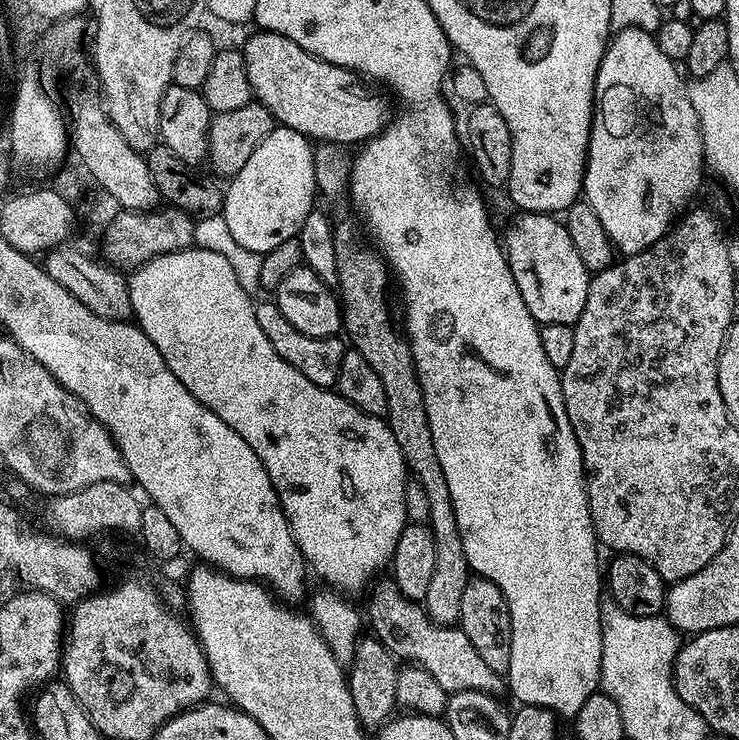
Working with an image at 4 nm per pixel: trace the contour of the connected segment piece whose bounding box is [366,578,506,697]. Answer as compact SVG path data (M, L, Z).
M377 579L371 585L367 596L366 620L367 623L368 620L372 623L371 635L380 640L382 646L386 646L386 650L396 657L397 661L424 668L430 678L434 678L434 682L438 682L438 686L442 686L442 690L449 694L478 690L499 697L500 691L505 691L505 677L490 670L489 664L474 651L470 638L466 638L460 627L433 622L417 601L404 597L402 590L398 590L392 579Z

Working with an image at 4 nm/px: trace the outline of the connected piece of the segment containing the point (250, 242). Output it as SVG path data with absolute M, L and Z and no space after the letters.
M276 126L254 146L246 166L227 181L222 215L234 234L234 242L263 254L299 237L302 222L314 210L316 196L313 141L298 134L298 130Z

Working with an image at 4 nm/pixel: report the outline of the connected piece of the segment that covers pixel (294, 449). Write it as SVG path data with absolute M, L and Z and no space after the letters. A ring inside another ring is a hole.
M193 246L181 252L155 256L154 259L144 263L141 268L135 269L127 277L127 281L135 323L144 331L146 338L150 338L150 342L154 342L154 346L158 350L158 354L162 354L166 366L170 366L170 370L174 370L174 378L178 378L178 382L182 382L182 386L186 386L186 390L190 390L190 394L194 394L194 398L198 398L198 402L202 402L202 406L206 406L211 412L218 414L218 418L222 418L222 422L226 422L226 426L230 426L230 430L234 430L234 434L238 434L238 438L242 438L242 442L246 442L246 446L250 446L250 450L254 450L254 454L258 454L262 466L266 466L266 474L270 474L270 482L280 499L280 505L286 514L290 530L294 534L294 542L298 542L298 550L304 555L305 565L311 571L313 568L324 579L321 581L325 585L345 594L360 591L363 593L383 573L380 571L383 568L385 571L391 565L394 546L398 546L398 538L402 534L405 524L409 523L406 514L406 494L404 493L406 483L404 459L402 450L398 450L398 442L394 442L394 434L390 430L387 419L371 416L358 410L358 406L346 402L346 398L342 398L339 392L310 382L310 378L306 378L306 374L298 374L298 370L294 370L294 366L290 366L290 362L278 358L274 346L270 346L266 334L262 334L262 326L258 326L256 304L253 297L242 288L237 275L234 274L233 267L221 254Z

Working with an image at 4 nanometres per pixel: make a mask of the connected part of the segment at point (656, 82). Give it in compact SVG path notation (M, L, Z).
M640 28L617 31L607 41L604 57L598 66L582 196L594 214L598 214L602 230L606 230L613 249L621 257L638 254L661 240L681 213L693 203L692 195L699 190L704 172L706 176L698 114L694 114L694 102L690 102L685 77L682 72L680 77L676 68L679 68L677 61L666 58L666 54L658 50L655 35Z

